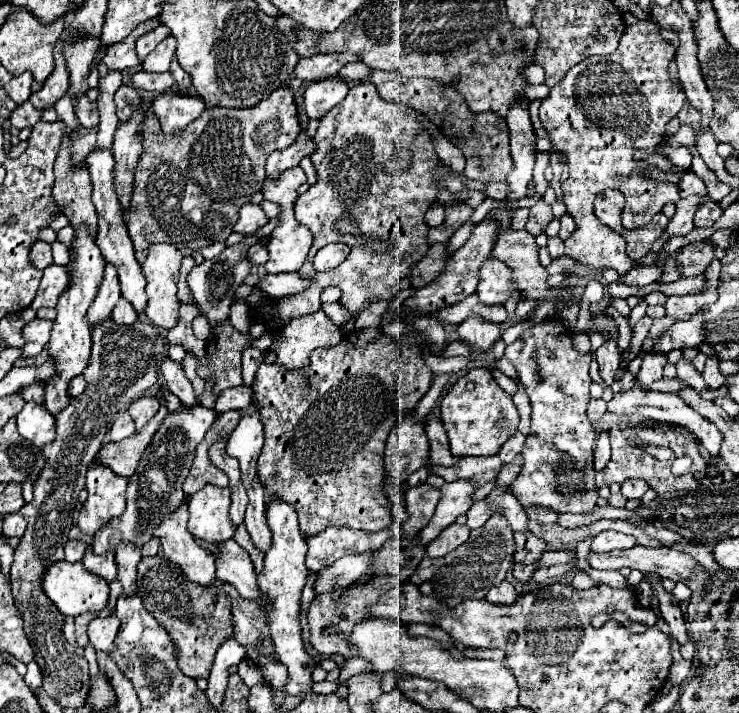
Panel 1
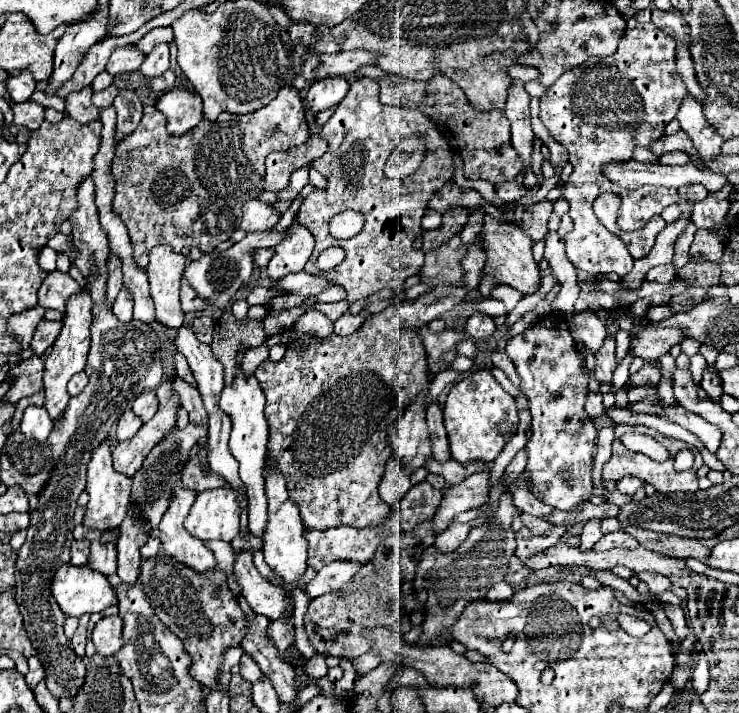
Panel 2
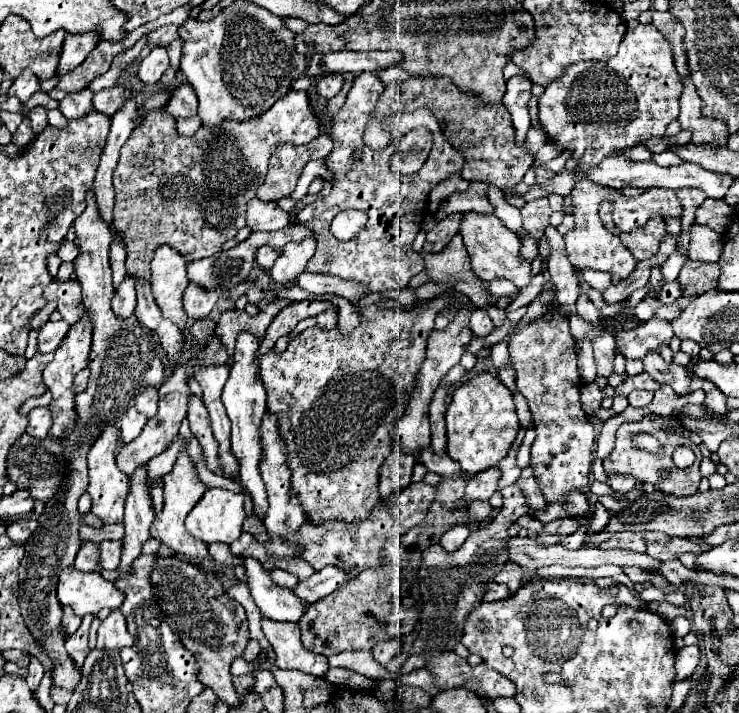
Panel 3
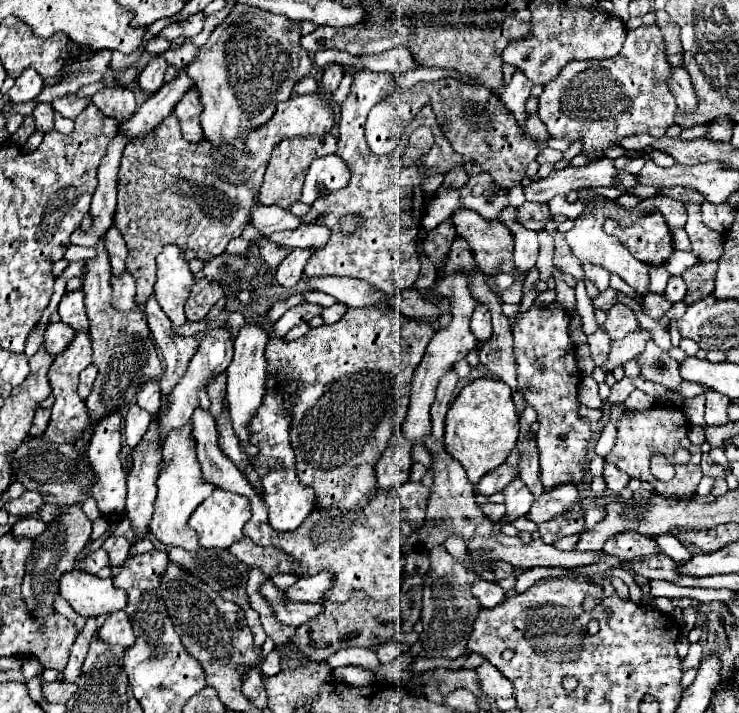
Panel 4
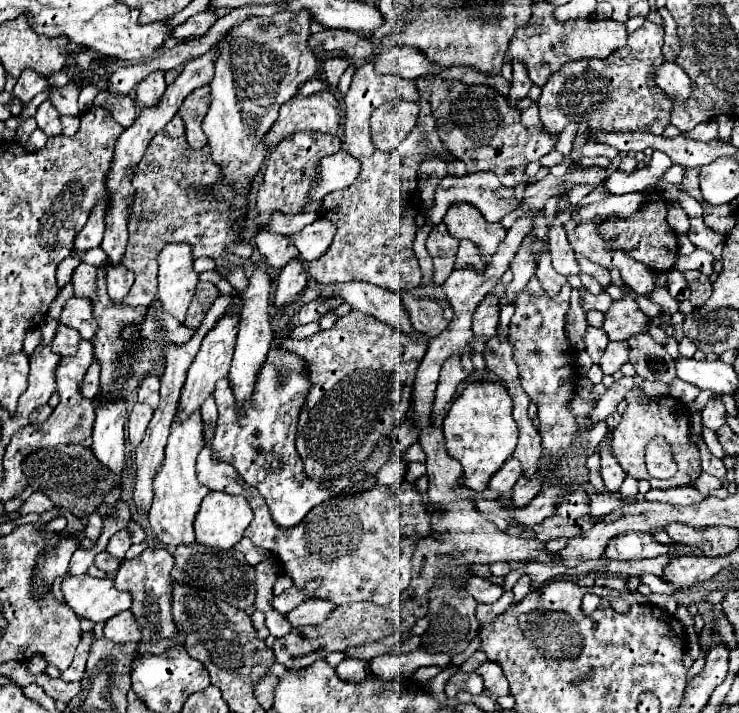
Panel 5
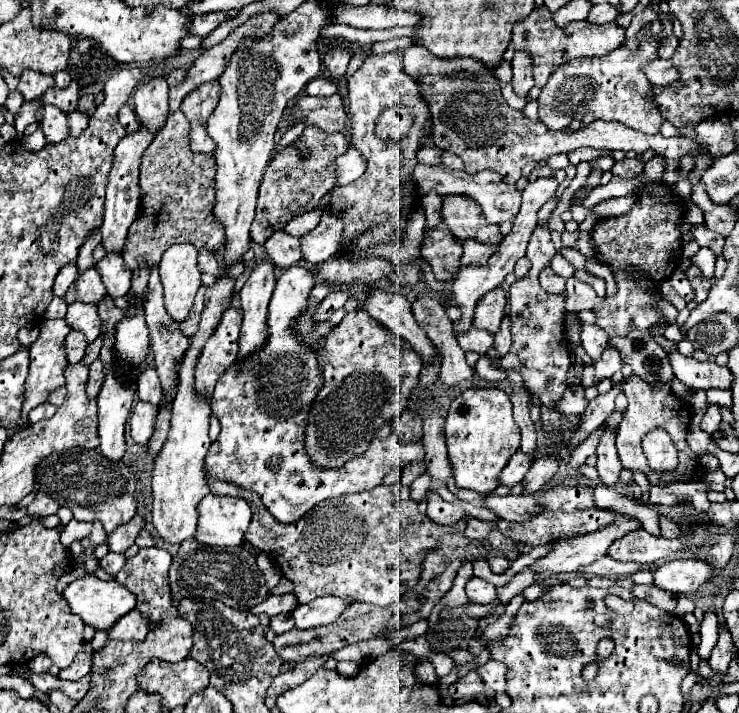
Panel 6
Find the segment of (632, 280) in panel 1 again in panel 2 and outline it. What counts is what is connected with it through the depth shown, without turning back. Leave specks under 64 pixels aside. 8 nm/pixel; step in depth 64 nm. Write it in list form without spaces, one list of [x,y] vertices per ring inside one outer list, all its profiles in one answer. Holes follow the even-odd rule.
[[[670,262],[670,264],[666,264],[666,266],[656,266],[656,268],[652,268],[648,274],[646,274],[646,278],[644,278],[644,282],[662,282],[662,284],[668,284],[668,282],[672,282],[674,280],[674,264]]]

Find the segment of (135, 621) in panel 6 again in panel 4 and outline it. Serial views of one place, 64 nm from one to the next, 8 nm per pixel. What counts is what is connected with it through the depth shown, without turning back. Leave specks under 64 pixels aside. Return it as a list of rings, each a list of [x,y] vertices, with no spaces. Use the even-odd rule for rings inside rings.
[[[118,610],[118,612],[112,612],[106,622],[102,624],[102,628],[98,630],[98,638],[104,640],[106,644],[118,644],[118,646],[132,646],[136,636],[132,632],[132,626],[130,626],[130,620],[126,616],[124,610]]]

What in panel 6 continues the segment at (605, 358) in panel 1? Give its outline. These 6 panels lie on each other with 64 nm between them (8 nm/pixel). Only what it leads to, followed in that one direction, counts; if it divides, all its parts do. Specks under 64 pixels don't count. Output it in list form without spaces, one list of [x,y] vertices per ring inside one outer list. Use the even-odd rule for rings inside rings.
[[[584,324],[582,332],[580,332],[580,340],[582,340],[586,354],[592,360],[598,360],[600,354],[604,352],[604,348],[608,346],[608,334],[596,324]]]

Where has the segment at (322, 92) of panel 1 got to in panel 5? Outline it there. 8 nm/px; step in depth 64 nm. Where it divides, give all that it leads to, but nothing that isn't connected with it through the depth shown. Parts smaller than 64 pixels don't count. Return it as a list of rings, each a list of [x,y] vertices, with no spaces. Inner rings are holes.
[[[330,58],[324,62],[324,74],[326,74],[326,84],[330,90],[334,90],[340,82],[342,72],[348,68],[348,60],[346,58]]]

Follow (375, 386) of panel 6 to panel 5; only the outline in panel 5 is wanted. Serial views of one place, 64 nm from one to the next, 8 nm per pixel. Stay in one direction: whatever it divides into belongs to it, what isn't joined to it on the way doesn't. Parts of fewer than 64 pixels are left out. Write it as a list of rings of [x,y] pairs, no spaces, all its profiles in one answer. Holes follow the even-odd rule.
[[[350,310],[330,330],[320,330],[314,336],[304,338],[304,340],[292,340],[292,338],[282,338],[282,336],[276,336],[276,340],[278,340],[280,348],[294,352],[308,364],[310,390],[300,408],[298,432],[296,432],[296,448],[304,462],[304,474],[310,480],[320,480],[320,482],[328,482],[328,484],[350,474],[350,478],[356,486],[352,486],[350,490],[344,490],[340,494],[334,494],[332,498],[358,496],[360,492],[364,492],[360,488],[364,482],[364,472],[362,472],[360,464],[368,462],[368,458],[372,456],[378,442],[382,442],[382,438],[390,436],[392,428],[410,410],[410,390],[412,390],[416,368],[428,348],[428,336],[424,336],[420,332],[416,332],[416,338],[404,336],[402,332],[398,332],[390,324],[376,320],[374,316]]]

